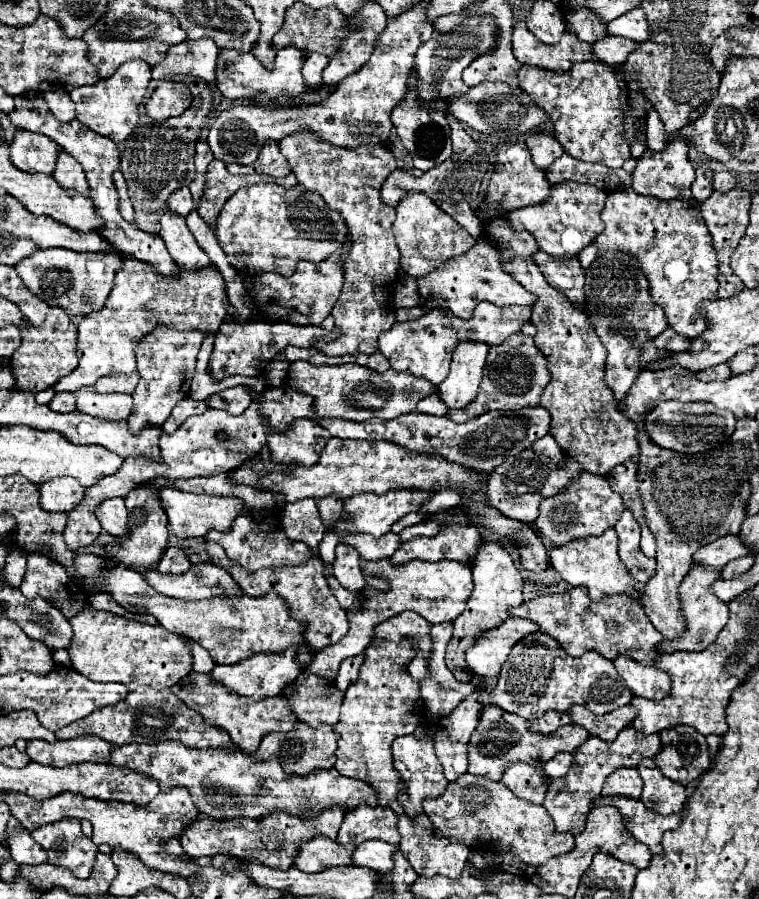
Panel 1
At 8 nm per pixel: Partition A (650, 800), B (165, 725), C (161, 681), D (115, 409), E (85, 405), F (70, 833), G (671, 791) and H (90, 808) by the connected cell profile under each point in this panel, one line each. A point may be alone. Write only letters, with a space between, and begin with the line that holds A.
A G
B
C
D E
F
H

